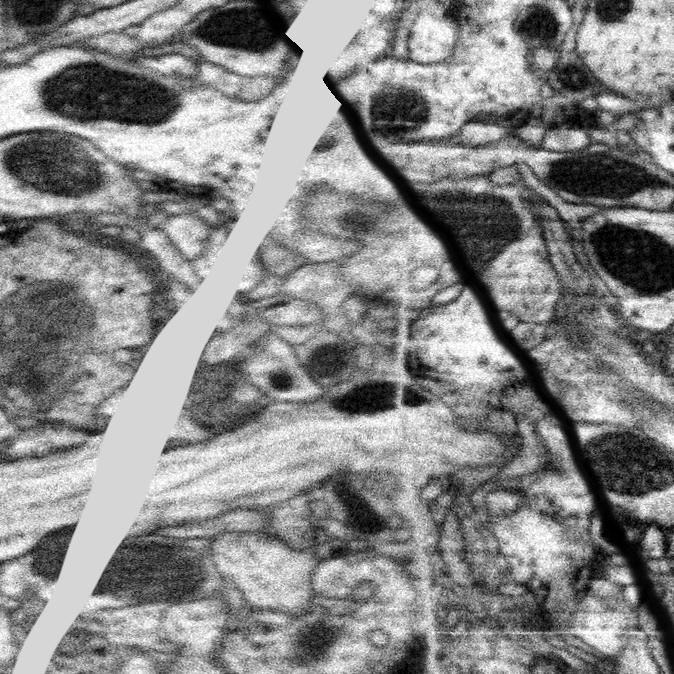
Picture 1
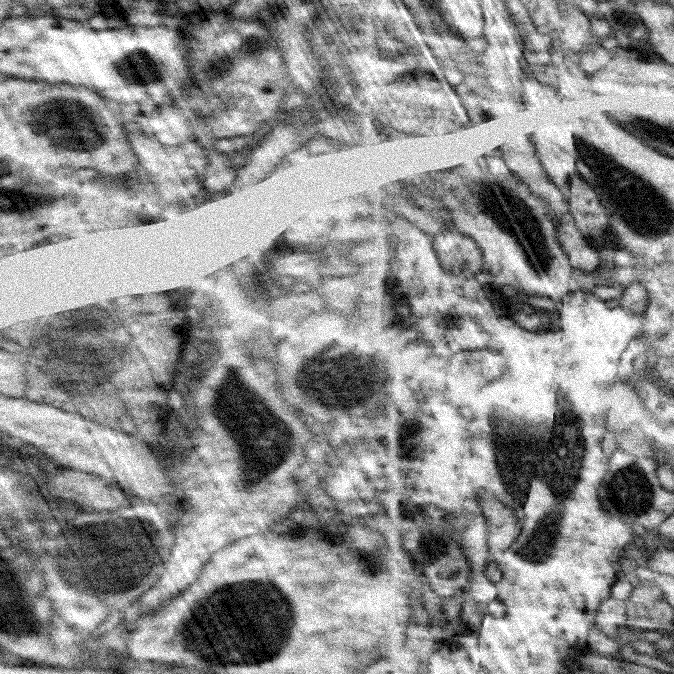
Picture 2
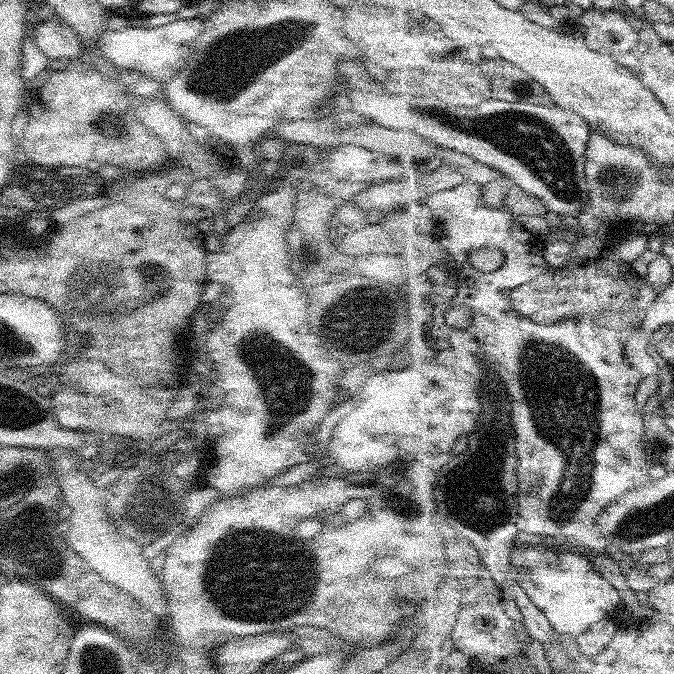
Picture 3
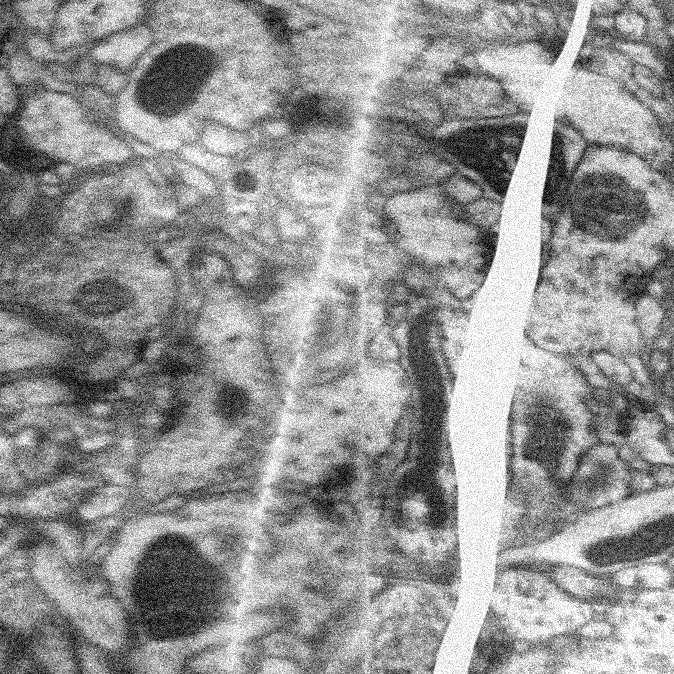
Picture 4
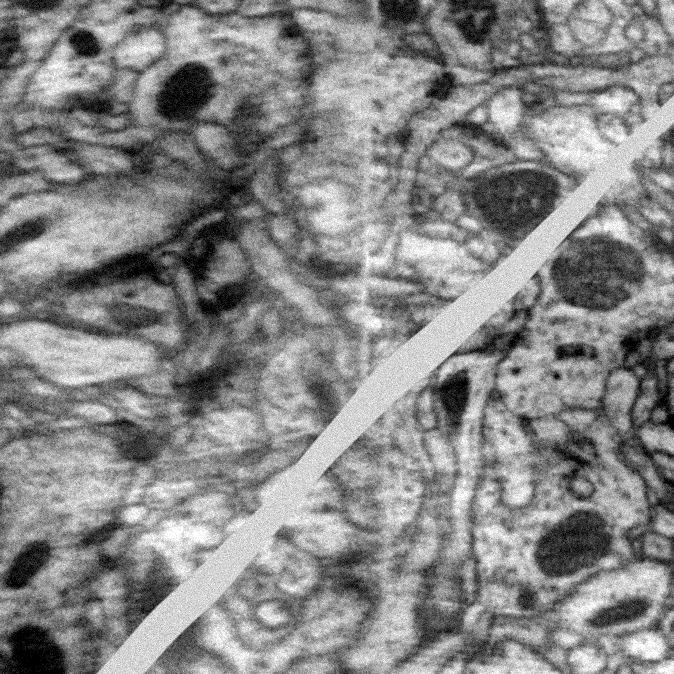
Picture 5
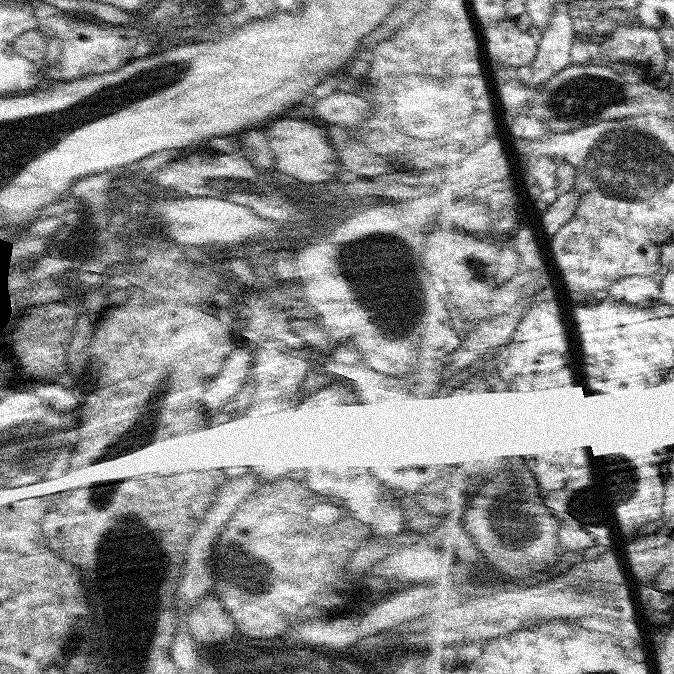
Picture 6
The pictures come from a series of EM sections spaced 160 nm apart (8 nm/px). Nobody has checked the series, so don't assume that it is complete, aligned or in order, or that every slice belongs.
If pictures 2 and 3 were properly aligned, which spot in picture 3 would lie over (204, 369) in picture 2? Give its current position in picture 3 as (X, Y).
(223, 310)

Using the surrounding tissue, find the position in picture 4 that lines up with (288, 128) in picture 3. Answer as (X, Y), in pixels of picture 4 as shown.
(235, 147)

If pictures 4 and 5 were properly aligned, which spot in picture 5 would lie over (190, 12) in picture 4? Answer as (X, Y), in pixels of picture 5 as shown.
(214, 34)

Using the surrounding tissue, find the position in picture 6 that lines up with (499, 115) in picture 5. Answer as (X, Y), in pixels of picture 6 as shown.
(552, 20)

